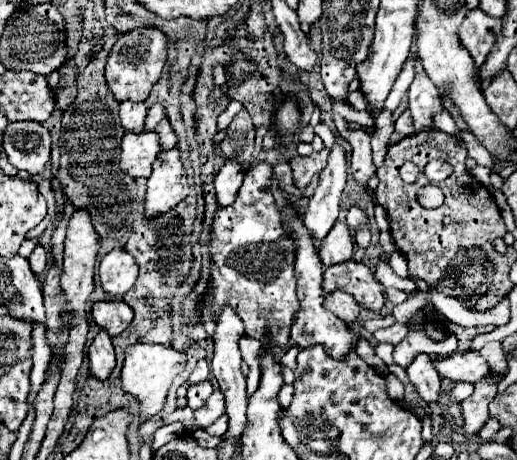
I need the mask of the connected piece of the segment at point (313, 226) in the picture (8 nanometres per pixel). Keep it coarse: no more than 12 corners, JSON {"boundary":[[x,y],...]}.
{"boundary":[[339,141],[303,215],[321,243],[337,221],[347,155]]}

